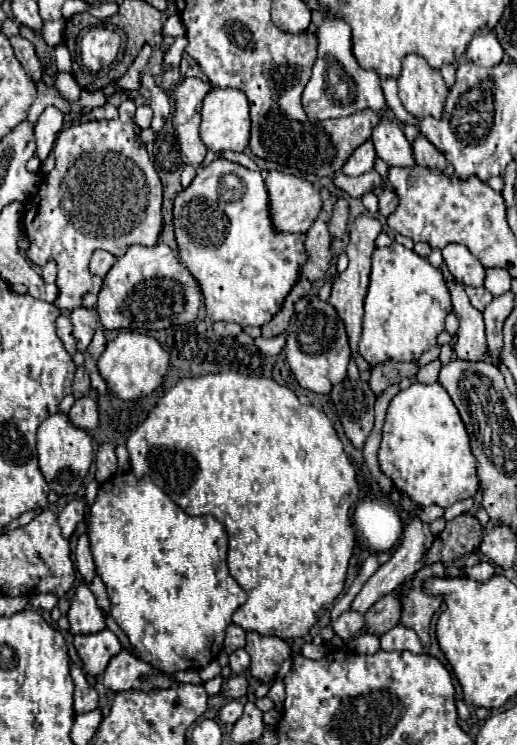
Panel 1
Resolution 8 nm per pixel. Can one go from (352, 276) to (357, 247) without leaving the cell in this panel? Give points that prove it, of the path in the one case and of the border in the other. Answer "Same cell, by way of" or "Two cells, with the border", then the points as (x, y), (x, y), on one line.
Same cell, by way of (355, 260)

